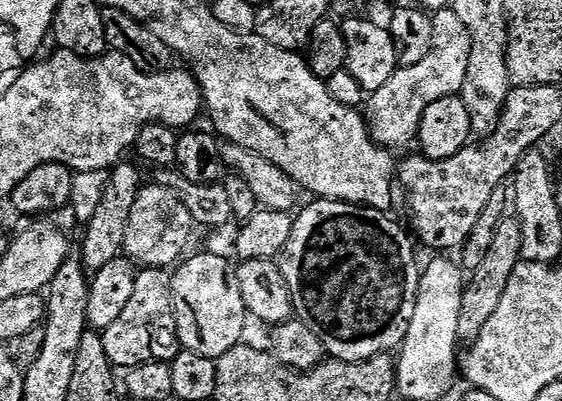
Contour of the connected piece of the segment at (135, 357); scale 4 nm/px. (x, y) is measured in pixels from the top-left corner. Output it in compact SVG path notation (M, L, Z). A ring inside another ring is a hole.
M160 268L141 269L136 276L134 292L130 300L124 303L122 316L118 316L118 320L114 320L110 328L102 331L106 354L114 367L131 368L147 362L159 362L181 349L182 342L172 334L160 335L160 326L156 323L163 314L171 312L172 306L174 307L172 274ZM144 321L152 322L148 326L148 334L144 334Z

